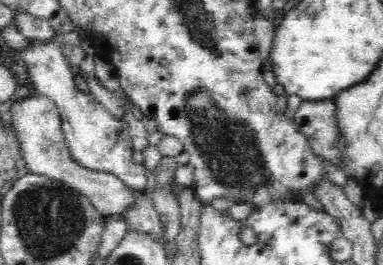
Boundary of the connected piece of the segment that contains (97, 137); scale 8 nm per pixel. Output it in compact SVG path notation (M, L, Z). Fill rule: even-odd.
M33 42L29 50L19 52L20 59L26 64L31 82L37 94L48 96L59 109L62 131L67 150L73 162L87 171L97 171L118 176L134 192L145 193L147 173L145 165L133 161L133 147L129 127L122 119L117 120L95 100L92 93L81 92L75 87L73 70L63 57L59 44L48 45Z

